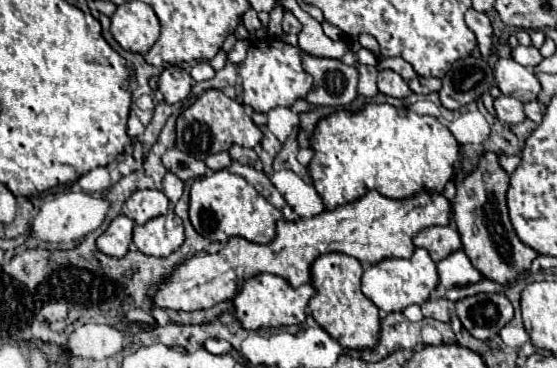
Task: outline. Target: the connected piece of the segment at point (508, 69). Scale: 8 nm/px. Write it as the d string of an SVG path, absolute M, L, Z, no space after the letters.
M499 58L497 60L495 80L497 80L501 94L513 96L523 104L537 100L537 96L541 92L541 84L539 84L537 76L529 68L517 64L513 58Z

